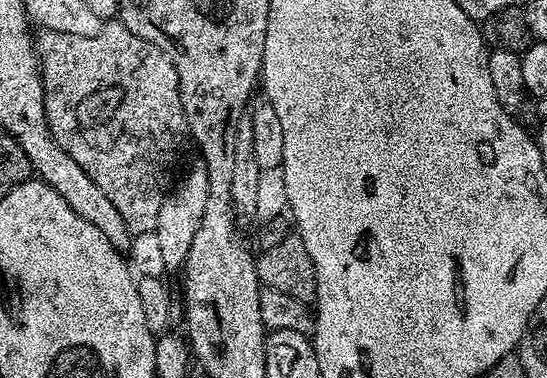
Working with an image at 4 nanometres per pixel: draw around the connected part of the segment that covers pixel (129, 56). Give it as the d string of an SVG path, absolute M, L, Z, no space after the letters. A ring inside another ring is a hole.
M116 19L101 24L98 35L70 35L51 31L44 31L41 34L41 37L39 34L35 38L34 44L40 65L40 78L44 81L44 110L48 120L48 130L52 132L52 137L58 143L58 147L62 147L62 151L66 151L66 155L70 155L70 159L74 159L74 163L78 163L78 167L82 167L82 171L86 171L86 175L90 175L90 179L94 179L94 183L98 183L98 187L106 191L110 203L118 207L118 215L122 215L128 232L133 235L151 234L158 223L158 210L162 208L164 196L170 192L170 186L174 181L172 168L175 167L176 160L180 157L180 148L183 147L184 141L186 142L184 104L180 98L180 80L174 63L170 63L170 59L160 48L134 35L134 31L130 31Z

